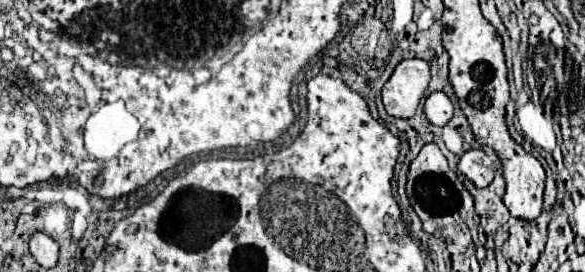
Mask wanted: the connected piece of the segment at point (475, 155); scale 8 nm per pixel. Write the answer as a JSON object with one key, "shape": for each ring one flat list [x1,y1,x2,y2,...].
{"shape":[[466,150,460,156,458,170,478,188,488,186,494,180,494,164,484,150]]}

